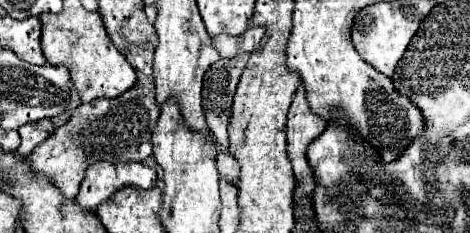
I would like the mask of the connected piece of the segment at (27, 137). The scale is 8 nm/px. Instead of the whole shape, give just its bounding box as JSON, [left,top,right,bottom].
[17,120,55,156]

